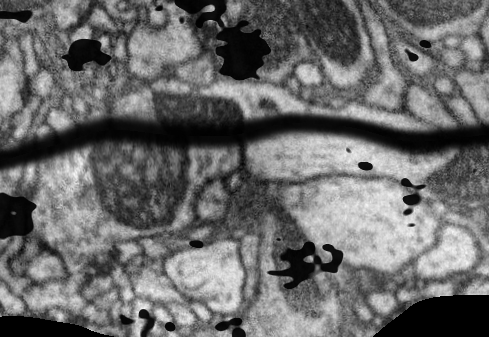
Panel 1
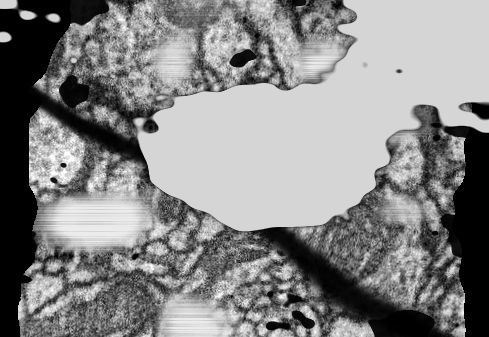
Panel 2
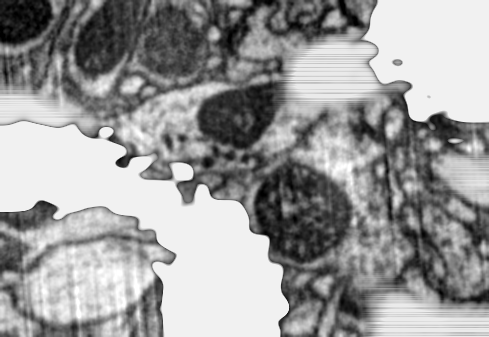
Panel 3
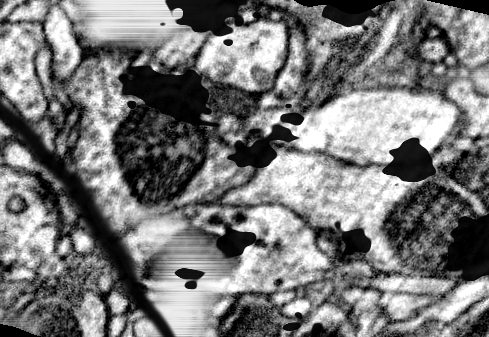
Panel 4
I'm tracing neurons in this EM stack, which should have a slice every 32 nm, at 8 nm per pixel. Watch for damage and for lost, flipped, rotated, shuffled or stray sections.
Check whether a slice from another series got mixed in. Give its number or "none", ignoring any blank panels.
2

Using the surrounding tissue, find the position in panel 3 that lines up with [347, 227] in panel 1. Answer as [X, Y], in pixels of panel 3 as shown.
[99, 290]

